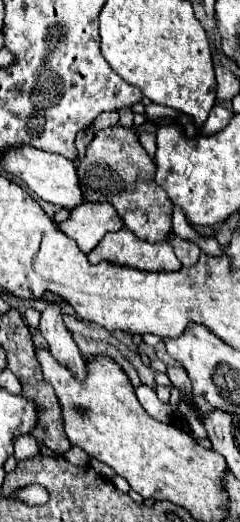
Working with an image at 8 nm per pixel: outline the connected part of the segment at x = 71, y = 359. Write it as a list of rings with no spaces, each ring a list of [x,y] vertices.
[[[51,304],[41,314],[39,330],[41,330],[43,338],[47,340],[49,352],[55,356],[55,360],[61,362],[63,366],[67,366],[77,380],[85,380],[85,376],[87,376],[85,358],[83,358],[79,346],[75,344],[71,332],[63,324],[63,320],[61,320],[61,308],[57,304]]]

